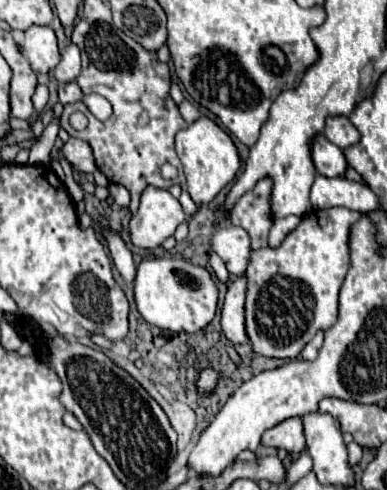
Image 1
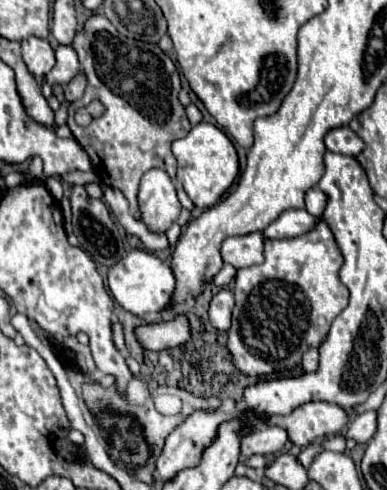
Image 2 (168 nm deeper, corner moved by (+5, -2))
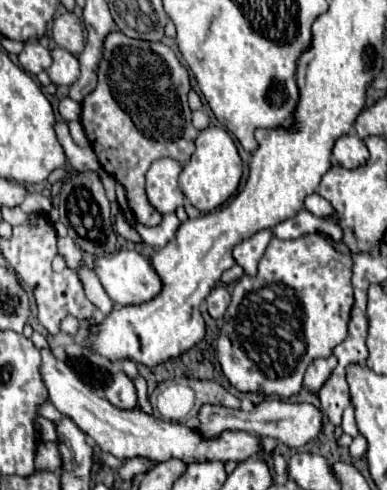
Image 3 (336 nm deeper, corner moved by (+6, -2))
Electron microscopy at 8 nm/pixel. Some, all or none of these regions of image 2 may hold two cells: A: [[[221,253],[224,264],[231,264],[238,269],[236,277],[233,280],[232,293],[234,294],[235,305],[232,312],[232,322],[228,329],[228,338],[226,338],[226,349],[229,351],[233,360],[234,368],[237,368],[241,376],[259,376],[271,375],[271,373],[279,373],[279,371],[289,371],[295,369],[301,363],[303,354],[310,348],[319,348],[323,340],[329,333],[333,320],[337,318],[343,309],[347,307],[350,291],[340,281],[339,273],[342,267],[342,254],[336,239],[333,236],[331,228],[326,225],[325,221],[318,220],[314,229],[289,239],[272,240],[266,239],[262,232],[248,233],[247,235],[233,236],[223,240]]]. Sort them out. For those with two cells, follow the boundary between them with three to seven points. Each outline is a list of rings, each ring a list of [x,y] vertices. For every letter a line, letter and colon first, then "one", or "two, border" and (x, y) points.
A: two, border (266, 239), (263, 242), (263, 260), (256, 264), (241, 267), (238, 270)

